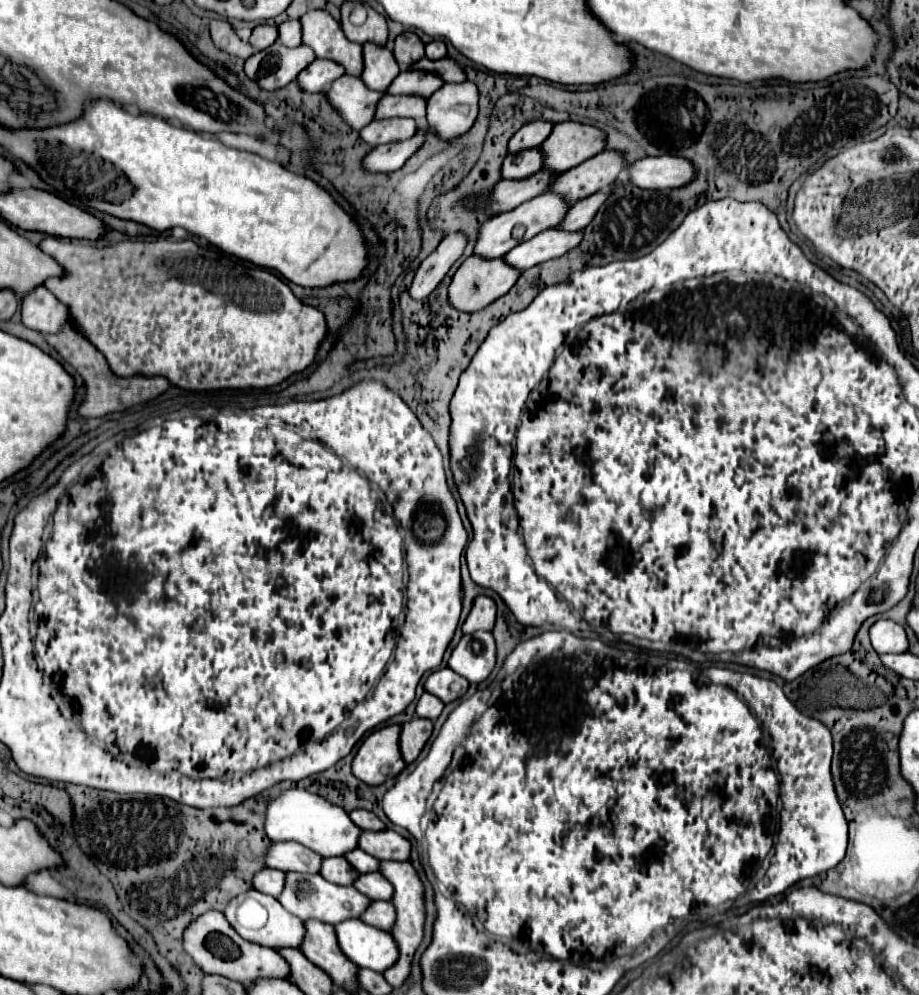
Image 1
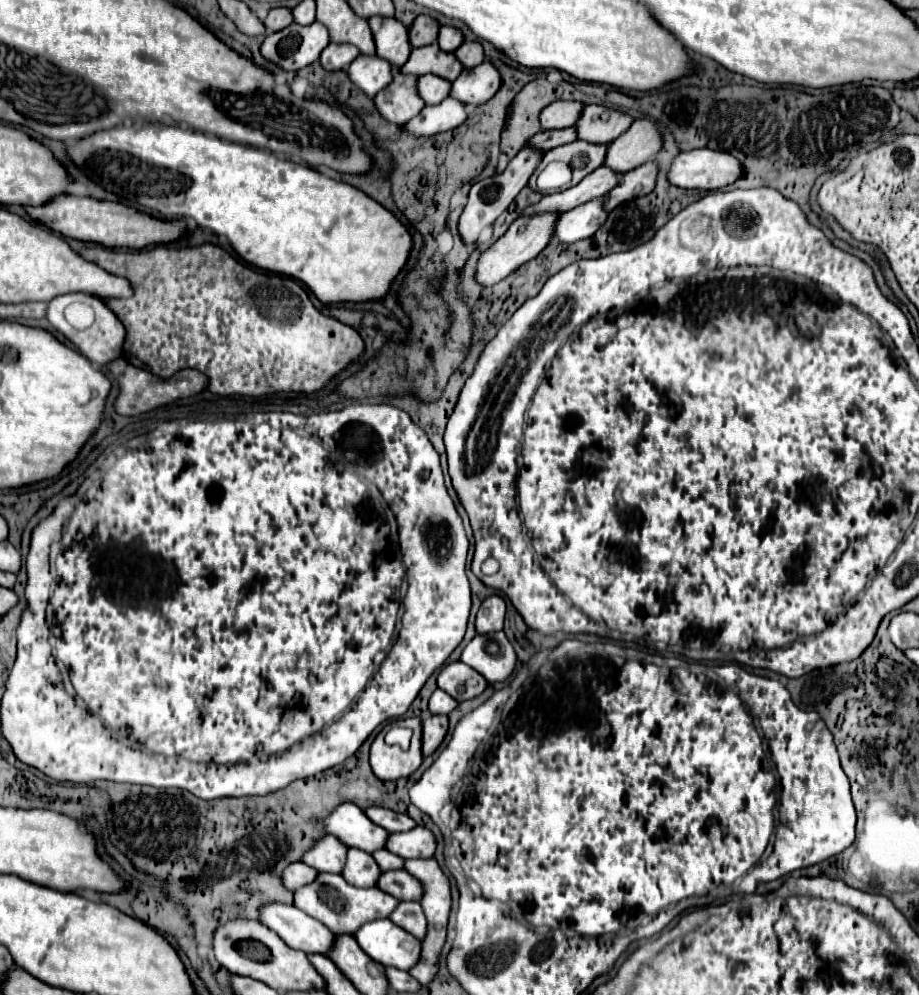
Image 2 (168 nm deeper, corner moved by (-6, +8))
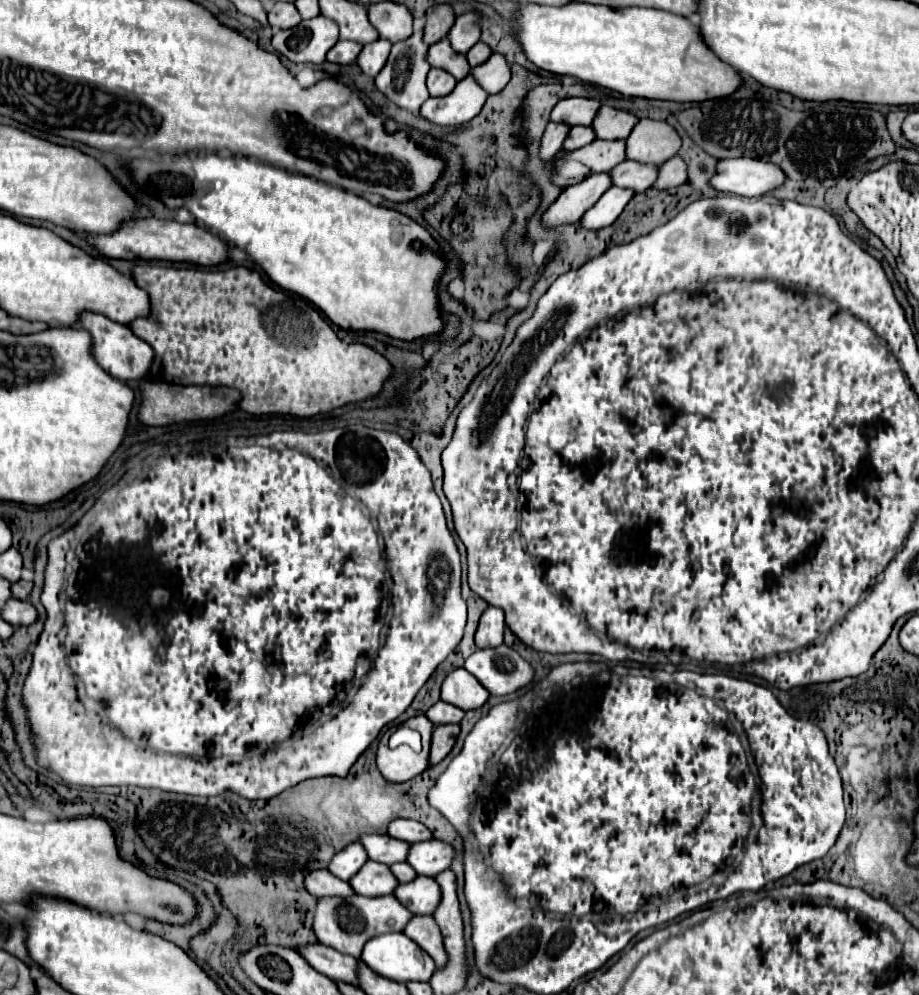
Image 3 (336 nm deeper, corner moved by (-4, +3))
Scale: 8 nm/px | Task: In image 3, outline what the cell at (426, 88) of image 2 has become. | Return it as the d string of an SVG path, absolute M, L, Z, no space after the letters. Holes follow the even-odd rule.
M431 68L427 74L427 88L431 96L447 96L455 88L455 84L457 80L441 68Z

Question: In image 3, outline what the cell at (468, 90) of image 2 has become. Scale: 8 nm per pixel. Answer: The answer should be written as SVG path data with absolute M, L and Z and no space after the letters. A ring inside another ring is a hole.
M493 54L485 64L473 68L471 74L489 94L497 94L511 80L511 66L503 54Z

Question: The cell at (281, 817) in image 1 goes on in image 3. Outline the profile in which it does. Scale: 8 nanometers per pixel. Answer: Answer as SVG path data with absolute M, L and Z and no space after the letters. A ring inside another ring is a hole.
M367 834L361 836L359 842L365 846L367 854L371 860L381 862L381 864L397 864L397 862L405 862L407 860L407 852L409 852L409 842L391 838L387 834Z

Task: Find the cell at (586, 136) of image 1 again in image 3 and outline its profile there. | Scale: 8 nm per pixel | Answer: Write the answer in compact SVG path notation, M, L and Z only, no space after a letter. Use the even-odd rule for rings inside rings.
M601 106L591 126L595 128L595 134L601 140L625 140L637 122L639 118L625 110L617 110L613 106Z

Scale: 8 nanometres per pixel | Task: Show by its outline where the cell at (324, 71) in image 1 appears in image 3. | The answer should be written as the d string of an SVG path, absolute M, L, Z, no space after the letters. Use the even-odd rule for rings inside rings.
M337 42L329 52L327 52L327 60L329 62L337 62L337 64L351 64L355 62L355 58L359 56L361 52L361 44L355 44L355 42Z

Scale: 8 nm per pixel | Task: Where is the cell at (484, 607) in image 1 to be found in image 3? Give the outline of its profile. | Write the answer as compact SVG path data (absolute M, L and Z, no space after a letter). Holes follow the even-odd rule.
M489 606L483 612L479 620L479 628L475 632L477 648L497 648L499 644L503 644L503 630L505 630L503 610Z

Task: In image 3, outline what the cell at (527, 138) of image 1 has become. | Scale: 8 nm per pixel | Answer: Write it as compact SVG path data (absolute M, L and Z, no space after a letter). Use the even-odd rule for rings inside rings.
M565 98L553 108L551 120L565 122L569 126L577 126L577 124L591 126L599 106L601 104L591 98Z

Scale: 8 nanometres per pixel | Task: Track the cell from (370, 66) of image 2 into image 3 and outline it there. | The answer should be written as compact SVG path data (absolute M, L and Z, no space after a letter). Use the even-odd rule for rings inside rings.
M375 40L367 46L363 46L361 54L357 56L357 64L361 66L361 70L367 74L367 76L377 76L379 70L385 66L387 62L387 56L389 56L389 50L391 50L391 42L389 40Z

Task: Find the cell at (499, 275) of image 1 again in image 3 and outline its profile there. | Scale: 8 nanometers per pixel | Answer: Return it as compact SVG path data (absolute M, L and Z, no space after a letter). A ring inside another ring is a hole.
M591 174L579 184L567 186L563 194L543 214L543 226L555 228L561 224L579 222L581 216L611 188L611 174Z

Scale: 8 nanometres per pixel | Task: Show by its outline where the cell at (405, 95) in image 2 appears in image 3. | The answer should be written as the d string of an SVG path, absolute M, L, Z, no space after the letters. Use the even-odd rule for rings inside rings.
M417 24L415 30L413 30L413 34L407 40L401 40L399 44L393 44L389 60L383 66L383 72L379 72L379 76L375 76L377 88L391 102L395 102L401 108L411 110L413 114L417 114L419 108L421 108L421 104L429 98L429 92L427 92L427 86L425 86L425 78L427 78L427 72L431 68L427 64L427 48L429 46L423 42L423 28L421 28L421 24Z

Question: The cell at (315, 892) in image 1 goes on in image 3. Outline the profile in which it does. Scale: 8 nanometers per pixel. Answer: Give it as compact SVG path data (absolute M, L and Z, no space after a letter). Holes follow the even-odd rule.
M351 896L351 898L319 898L315 912L315 934L321 944L327 944L353 958L361 956L363 944L379 934L403 932L403 926L411 920L411 912L395 896ZM327 932L339 932L339 936L327 936Z

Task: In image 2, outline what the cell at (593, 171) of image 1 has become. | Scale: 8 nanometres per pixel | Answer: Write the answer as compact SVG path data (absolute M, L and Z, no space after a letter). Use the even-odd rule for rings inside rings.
M637 119L621 137L609 143L603 165L621 175L653 159L659 149L661 149L661 137L657 127L647 119Z

